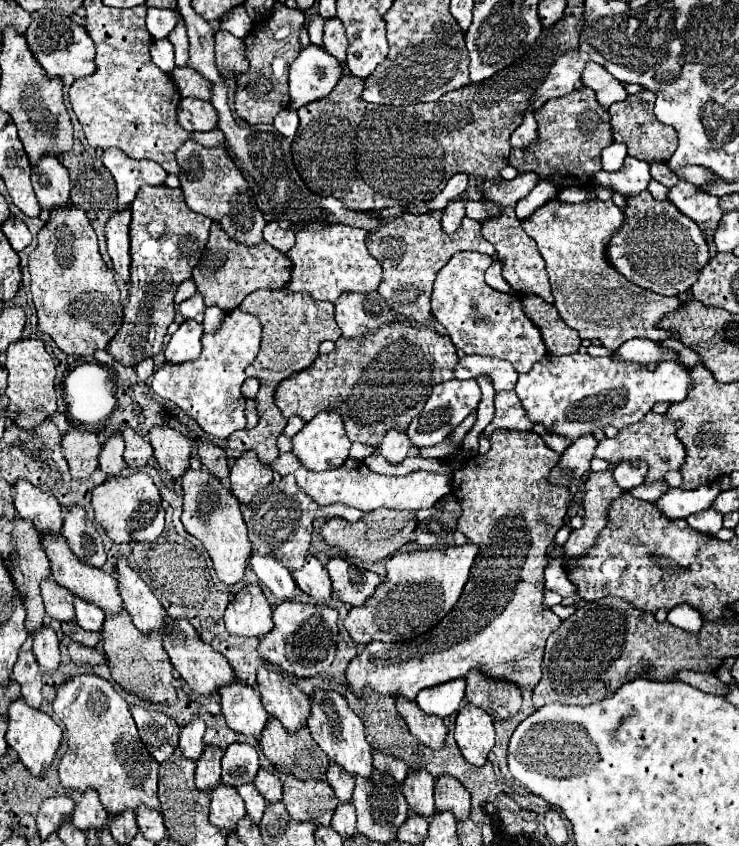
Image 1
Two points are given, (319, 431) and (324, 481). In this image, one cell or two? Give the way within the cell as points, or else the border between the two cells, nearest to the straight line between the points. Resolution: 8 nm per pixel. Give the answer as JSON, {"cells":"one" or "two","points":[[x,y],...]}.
{"cells":"two","points":[[292,451],[293,454],[299,459],[299,462],[308,471],[318,473],[339,468],[339,466],[342,466],[348,460],[348,458]]}

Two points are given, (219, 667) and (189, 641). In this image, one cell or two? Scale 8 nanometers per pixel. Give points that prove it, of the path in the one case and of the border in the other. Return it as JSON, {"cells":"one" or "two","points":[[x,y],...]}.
{"cells":"one","points":[[214,670]]}

